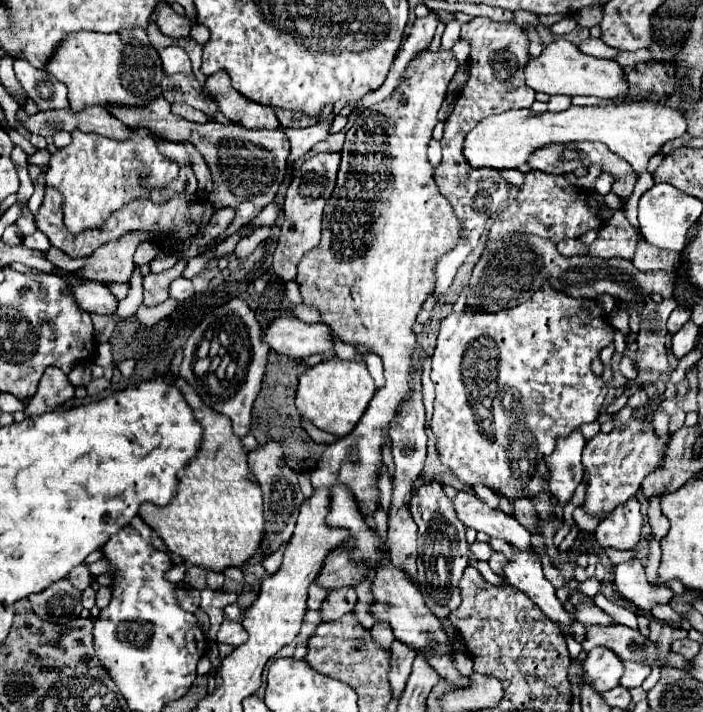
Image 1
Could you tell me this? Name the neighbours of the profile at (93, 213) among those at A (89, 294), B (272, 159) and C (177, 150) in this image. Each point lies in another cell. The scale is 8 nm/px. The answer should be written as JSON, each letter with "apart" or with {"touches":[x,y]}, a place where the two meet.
{"A":"apart","B":{"touches":[149,129]},"C":{"touches":[165,155]}}

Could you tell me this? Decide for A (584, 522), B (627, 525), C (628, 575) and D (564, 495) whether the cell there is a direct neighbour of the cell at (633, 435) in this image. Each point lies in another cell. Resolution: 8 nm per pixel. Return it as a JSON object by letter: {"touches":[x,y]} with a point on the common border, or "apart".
{"A":{"touches":[590,514]},"B":{"touches":[617,507]},"C":"apart","D":{"touches":[581,457]}}

